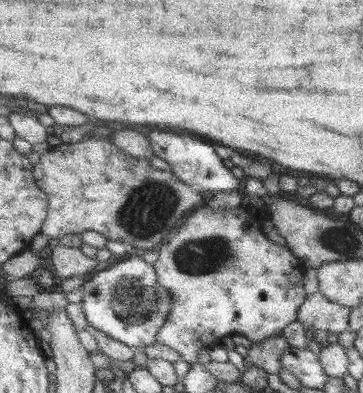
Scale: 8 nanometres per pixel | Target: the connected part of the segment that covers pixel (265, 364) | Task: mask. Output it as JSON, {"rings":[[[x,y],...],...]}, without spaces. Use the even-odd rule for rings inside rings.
{"rings":[[[284,335],[273,336],[261,343],[254,343],[245,358],[246,368],[251,370],[255,365],[268,370],[271,374],[281,375],[283,366],[283,353],[292,345]]]}

